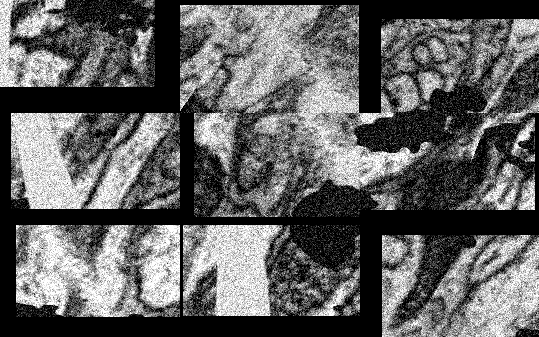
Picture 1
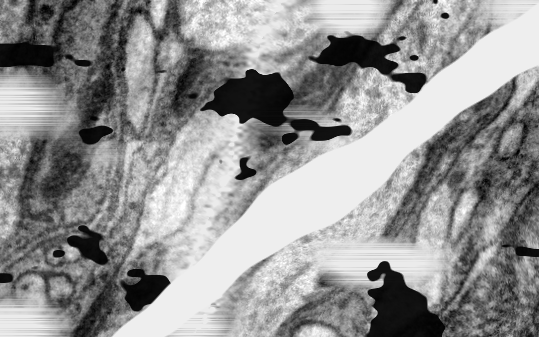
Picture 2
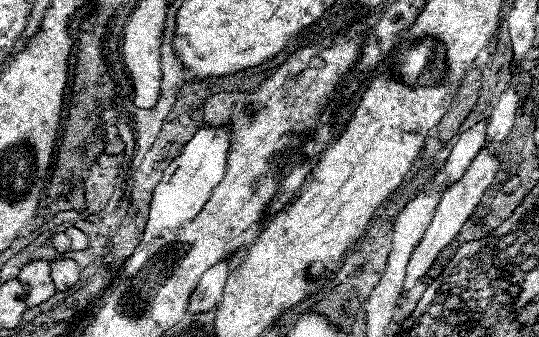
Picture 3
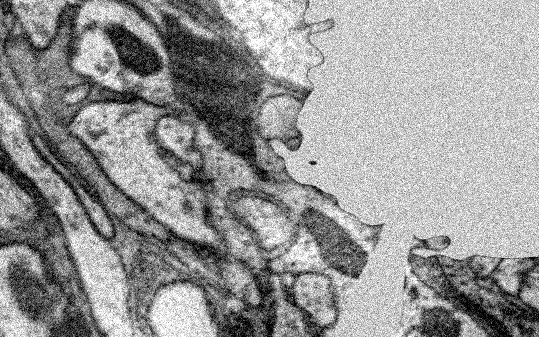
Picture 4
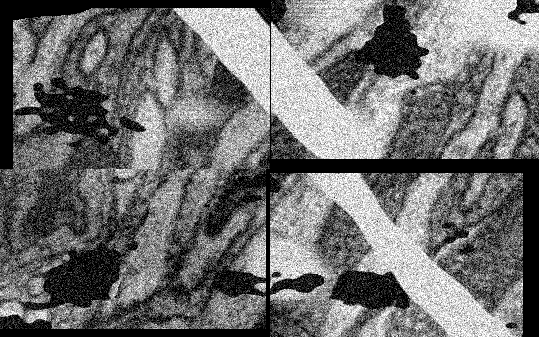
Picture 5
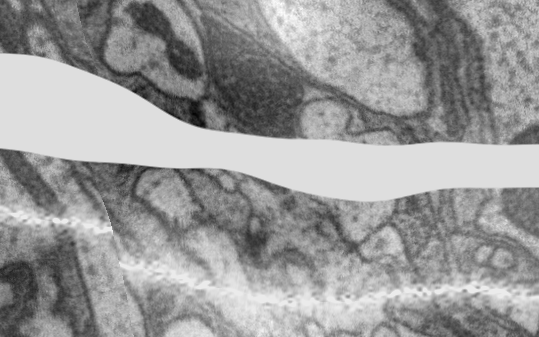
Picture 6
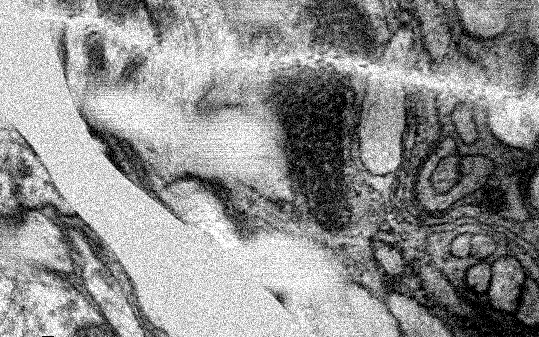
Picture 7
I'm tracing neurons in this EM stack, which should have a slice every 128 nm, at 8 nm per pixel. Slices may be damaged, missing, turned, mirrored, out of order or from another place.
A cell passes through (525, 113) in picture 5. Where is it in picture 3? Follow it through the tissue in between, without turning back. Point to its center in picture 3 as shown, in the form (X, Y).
(500, 124)

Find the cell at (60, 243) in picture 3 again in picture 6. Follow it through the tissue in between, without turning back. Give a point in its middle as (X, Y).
(502, 259)

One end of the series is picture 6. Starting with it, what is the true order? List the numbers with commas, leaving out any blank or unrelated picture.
6, 4, 1, 3, 2, 5, 7

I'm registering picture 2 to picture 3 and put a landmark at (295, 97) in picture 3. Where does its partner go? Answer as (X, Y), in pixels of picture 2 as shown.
(282, 65)

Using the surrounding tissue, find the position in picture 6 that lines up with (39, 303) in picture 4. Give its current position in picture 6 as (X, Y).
(43, 310)

